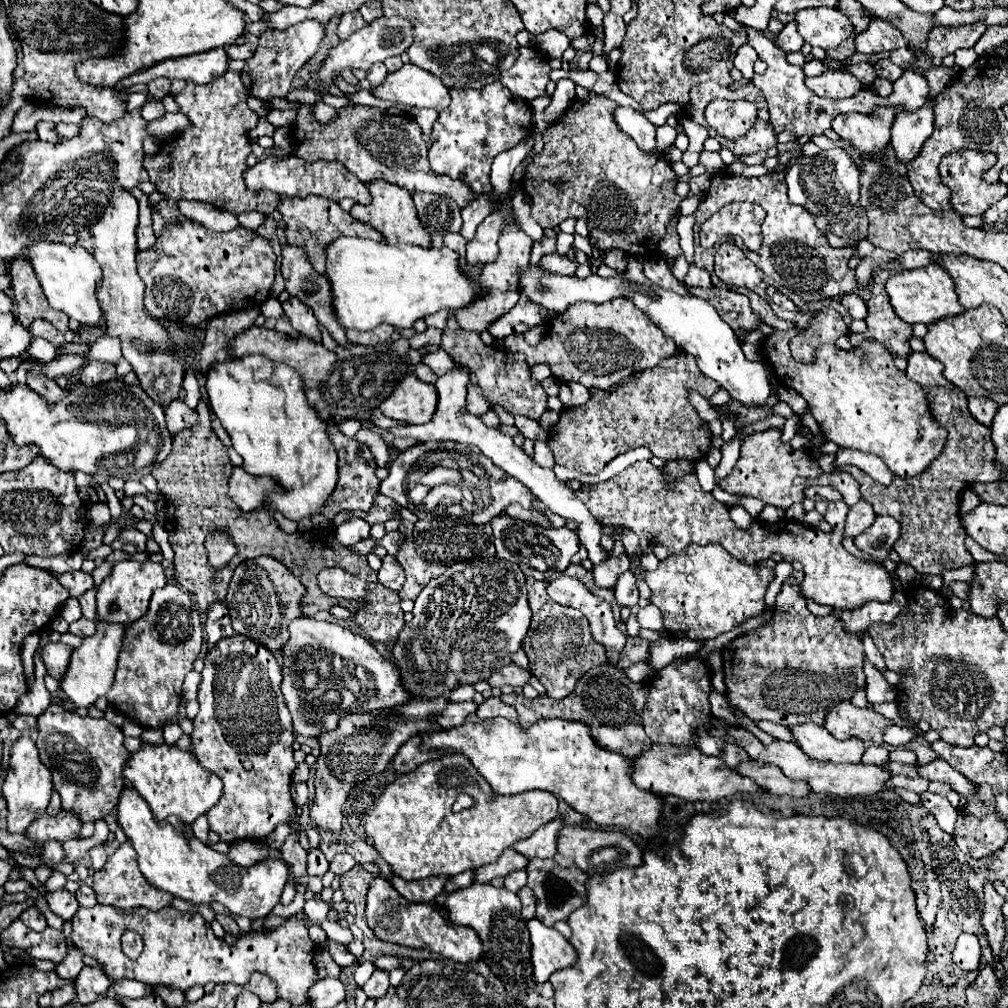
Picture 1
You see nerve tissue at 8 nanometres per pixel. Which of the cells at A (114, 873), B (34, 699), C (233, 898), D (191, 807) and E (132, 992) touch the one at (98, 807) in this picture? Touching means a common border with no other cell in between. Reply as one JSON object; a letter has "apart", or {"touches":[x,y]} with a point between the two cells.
{"A":"apart","B":{"touches":[45,708]},"C":{"touches":[118,797]},"D":{"touches":[123,768]},"E":"apart"}

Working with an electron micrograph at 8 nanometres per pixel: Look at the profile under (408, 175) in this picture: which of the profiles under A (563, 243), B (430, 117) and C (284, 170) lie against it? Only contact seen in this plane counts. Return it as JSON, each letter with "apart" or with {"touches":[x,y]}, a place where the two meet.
{"A":"apart","B":{"touches":[421,130]},"C":{"touches":[332,160]}}

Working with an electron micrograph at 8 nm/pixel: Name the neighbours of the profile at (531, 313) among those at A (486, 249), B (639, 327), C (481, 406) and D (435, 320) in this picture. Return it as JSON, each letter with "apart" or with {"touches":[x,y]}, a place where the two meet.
{"A":"apart","B":{"touches":[513,334]},"C":"apart","D":"apart"}

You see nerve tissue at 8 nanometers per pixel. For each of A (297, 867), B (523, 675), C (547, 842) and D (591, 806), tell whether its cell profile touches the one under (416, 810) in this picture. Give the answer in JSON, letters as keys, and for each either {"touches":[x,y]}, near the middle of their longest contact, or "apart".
{"A":"apart","B":"apart","C":{"touches":[535,830]},"D":{"touches":[490,784]}}

